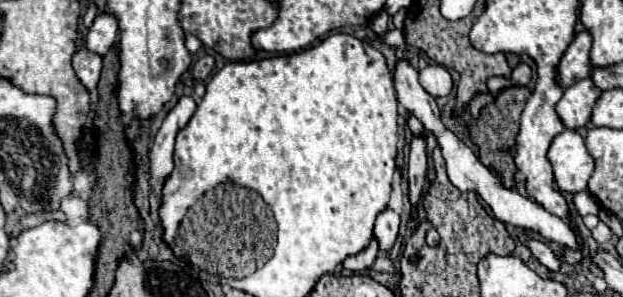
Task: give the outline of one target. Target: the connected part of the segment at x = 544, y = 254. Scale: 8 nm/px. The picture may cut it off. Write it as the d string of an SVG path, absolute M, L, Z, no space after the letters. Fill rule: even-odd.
M528 238L528 240L524 240L524 246L530 248L532 254L534 254L534 258L538 258L538 262L544 264L548 270L558 270L560 268L560 264L562 264L560 258L544 242L534 240L534 238Z

